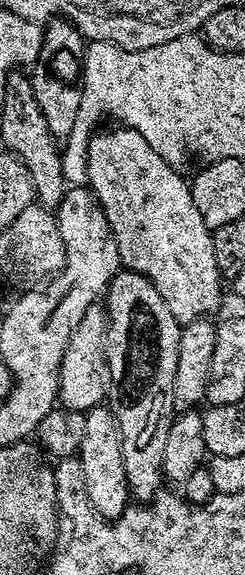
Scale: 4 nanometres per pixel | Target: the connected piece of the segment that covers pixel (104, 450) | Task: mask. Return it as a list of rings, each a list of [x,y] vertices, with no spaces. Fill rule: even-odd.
[[[100,406],[87,412],[85,434],[77,455],[83,463],[85,486],[93,506],[106,520],[118,520],[129,507],[129,489],[123,465],[123,439],[119,433],[119,419],[110,407]]]

